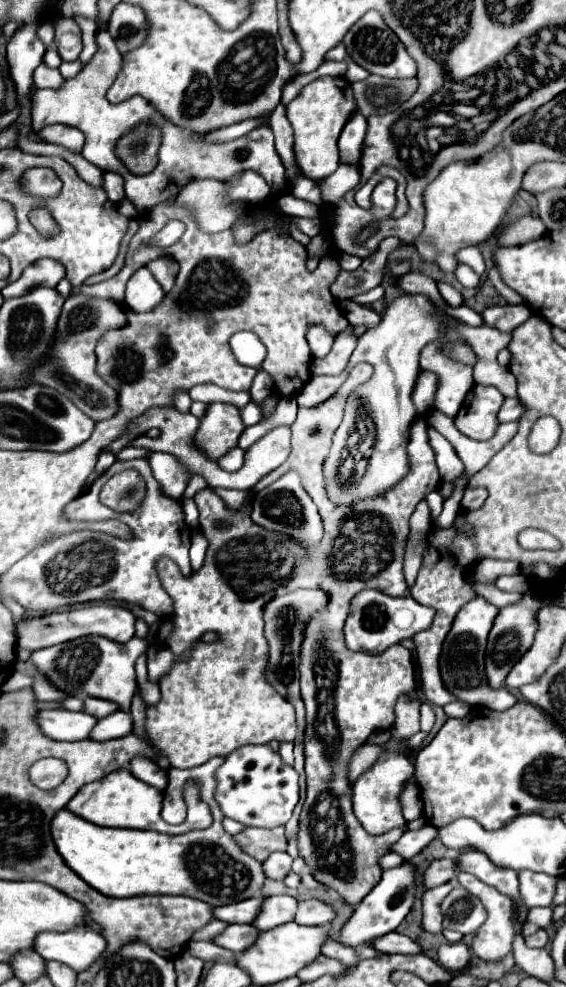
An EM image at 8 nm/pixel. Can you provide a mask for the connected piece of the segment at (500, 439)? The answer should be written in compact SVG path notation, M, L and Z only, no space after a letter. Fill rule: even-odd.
M437 410L431 413L429 424L433 425L453 445L453 449L455 449L458 457L464 464L468 480L485 467L497 451L501 451L515 437L515 433L519 429L517 421L513 421L513 423L501 423L493 439L489 439L489 441L475 441L475 439L465 437L455 427L453 419L449 419L443 413L437 413Z

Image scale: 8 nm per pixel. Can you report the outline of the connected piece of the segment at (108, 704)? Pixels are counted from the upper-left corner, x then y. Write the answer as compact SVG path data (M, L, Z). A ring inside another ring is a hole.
M87 697L87 699L85 699L85 711L89 711L89 715L93 715L93 717L97 717L97 719L115 713L117 709L119 709L119 705L113 703L113 701L95 699L95 697Z

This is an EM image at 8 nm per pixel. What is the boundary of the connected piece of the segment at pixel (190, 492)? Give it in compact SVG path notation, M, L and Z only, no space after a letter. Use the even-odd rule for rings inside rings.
M201 475L193 476L185 489L185 493L183 495L183 499L192 498L198 491L207 487L207 483Z

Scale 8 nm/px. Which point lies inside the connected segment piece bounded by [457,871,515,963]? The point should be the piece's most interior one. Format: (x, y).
(493, 941)

